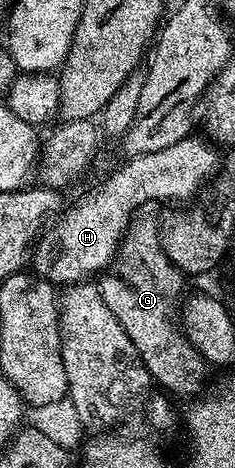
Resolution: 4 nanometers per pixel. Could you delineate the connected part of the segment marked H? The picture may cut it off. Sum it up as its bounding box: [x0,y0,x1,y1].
[31,137,219,285]

